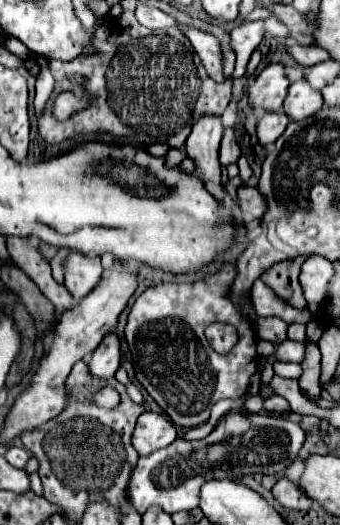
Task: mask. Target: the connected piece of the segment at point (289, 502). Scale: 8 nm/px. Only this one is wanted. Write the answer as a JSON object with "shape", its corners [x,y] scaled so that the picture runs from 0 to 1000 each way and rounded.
{"shape":[[[841,909],[812,916],[800,939],[818,950],[818,958],[847,970],[906,970],[918,962],[918,950],[894,947],[894,939],[882,939],[882,928]]]}

